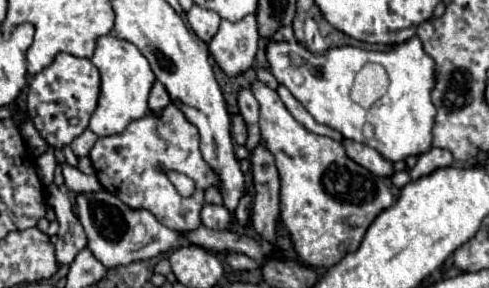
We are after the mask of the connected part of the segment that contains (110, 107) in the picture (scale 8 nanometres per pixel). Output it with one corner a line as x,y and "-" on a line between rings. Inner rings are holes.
111,33
105,37
99,37
97,49
95,49
91,61
101,73
101,93
99,93
99,105
89,119
89,129
97,137
119,135
131,121
141,119
149,113
147,99
149,99
149,91
155,83
155,75
147,63
147,59
139,53
139,49
135,45
131,45
129,41
117,39

